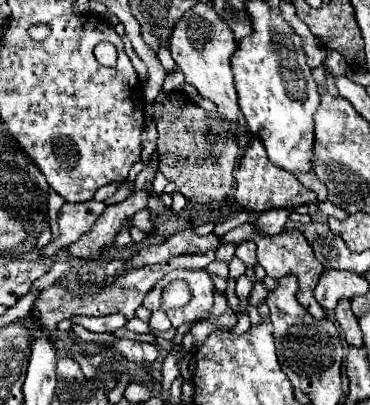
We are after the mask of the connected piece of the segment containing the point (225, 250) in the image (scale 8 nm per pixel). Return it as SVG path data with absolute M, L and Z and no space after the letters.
M218 237L218 241L220 241L220 247L216 249L216 259L218 261L230 261L232 255L234 255L234 251L236 251L236 243L224 241L222 237Z

